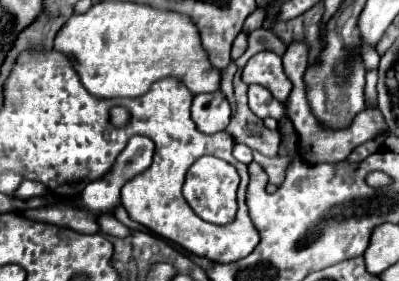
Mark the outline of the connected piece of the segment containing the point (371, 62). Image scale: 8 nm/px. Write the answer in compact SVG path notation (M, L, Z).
M364 44L361 49L361 57L364 60L366 71L378 68L380 55L375 48Z

